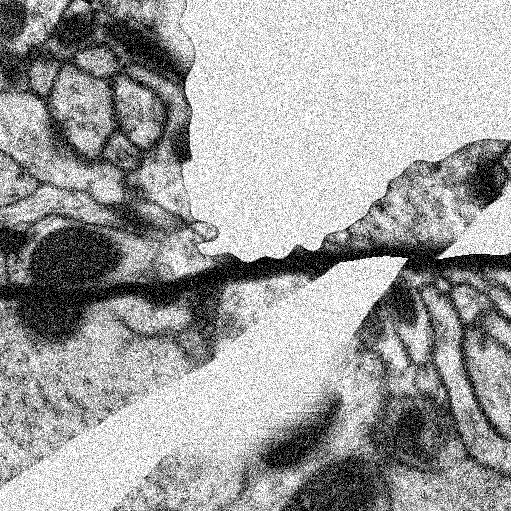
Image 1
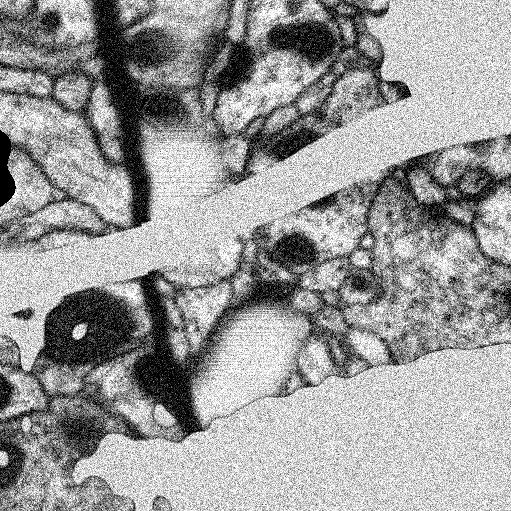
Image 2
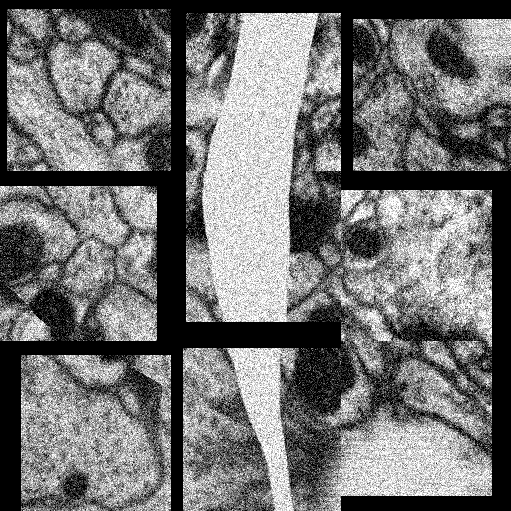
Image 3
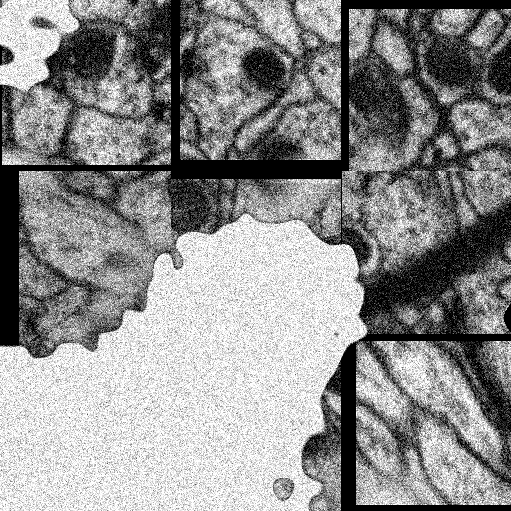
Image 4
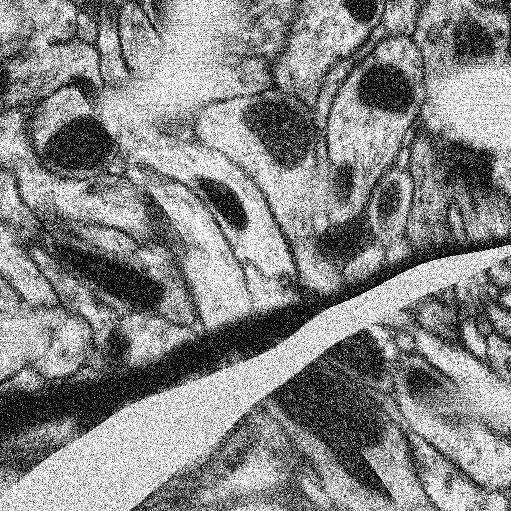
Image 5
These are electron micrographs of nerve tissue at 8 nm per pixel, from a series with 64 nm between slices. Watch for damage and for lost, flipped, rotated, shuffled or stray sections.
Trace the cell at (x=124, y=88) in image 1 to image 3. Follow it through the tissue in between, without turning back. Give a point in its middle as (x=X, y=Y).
(x=131, y=105)

